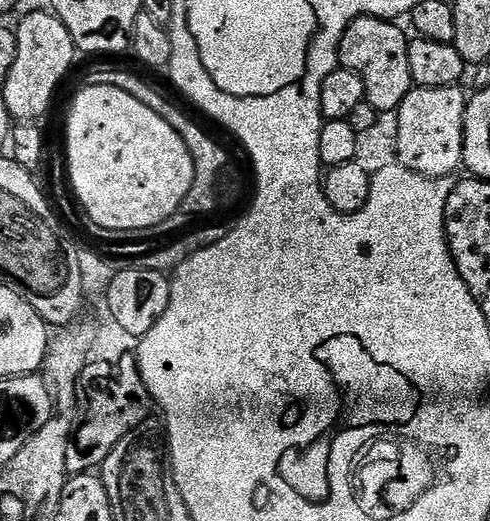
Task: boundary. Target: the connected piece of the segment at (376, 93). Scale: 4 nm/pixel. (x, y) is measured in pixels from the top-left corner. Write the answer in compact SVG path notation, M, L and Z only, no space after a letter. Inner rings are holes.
M358 18L349 24L345 36L339 45L339 66L349 72L357 72L361 76L361 84L365 84L365 96L367 102L380 115L398 111L399 106L405 100L405 96L413 89L411 73L409 72L409 48L408 35L403 35L403 30L394 21L385 18Z

